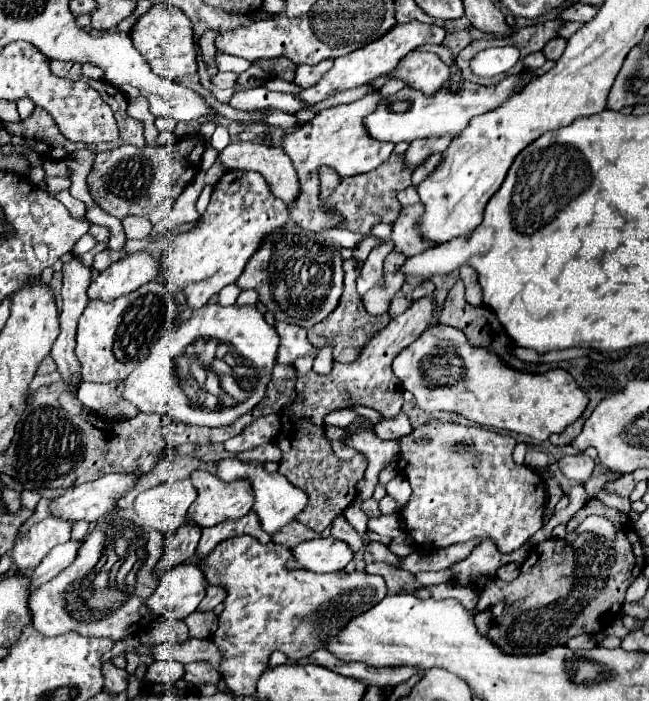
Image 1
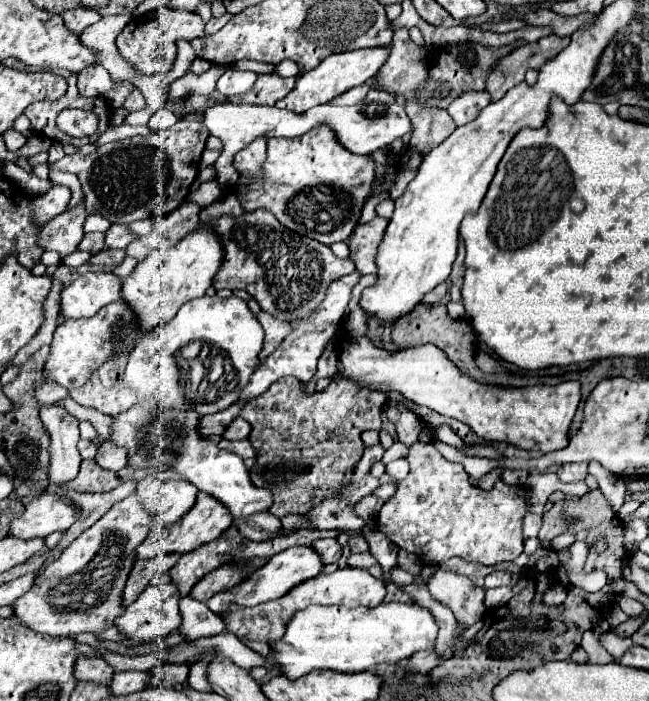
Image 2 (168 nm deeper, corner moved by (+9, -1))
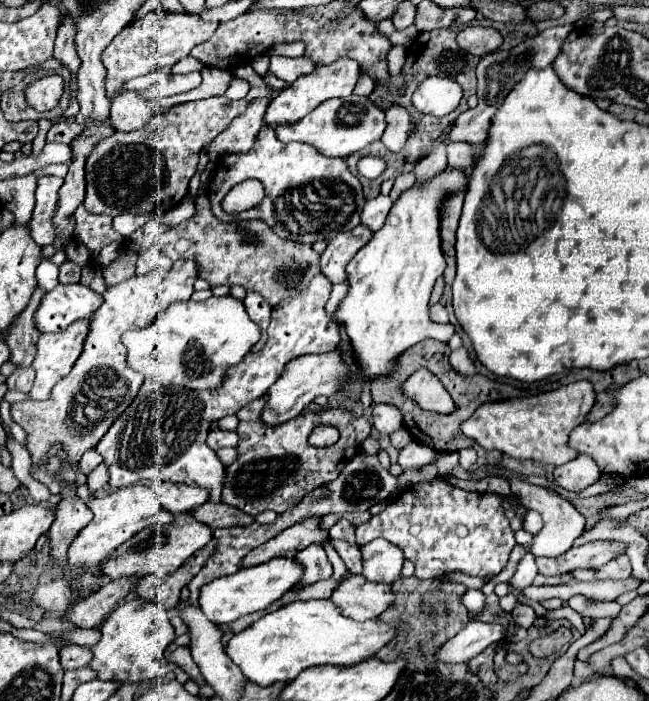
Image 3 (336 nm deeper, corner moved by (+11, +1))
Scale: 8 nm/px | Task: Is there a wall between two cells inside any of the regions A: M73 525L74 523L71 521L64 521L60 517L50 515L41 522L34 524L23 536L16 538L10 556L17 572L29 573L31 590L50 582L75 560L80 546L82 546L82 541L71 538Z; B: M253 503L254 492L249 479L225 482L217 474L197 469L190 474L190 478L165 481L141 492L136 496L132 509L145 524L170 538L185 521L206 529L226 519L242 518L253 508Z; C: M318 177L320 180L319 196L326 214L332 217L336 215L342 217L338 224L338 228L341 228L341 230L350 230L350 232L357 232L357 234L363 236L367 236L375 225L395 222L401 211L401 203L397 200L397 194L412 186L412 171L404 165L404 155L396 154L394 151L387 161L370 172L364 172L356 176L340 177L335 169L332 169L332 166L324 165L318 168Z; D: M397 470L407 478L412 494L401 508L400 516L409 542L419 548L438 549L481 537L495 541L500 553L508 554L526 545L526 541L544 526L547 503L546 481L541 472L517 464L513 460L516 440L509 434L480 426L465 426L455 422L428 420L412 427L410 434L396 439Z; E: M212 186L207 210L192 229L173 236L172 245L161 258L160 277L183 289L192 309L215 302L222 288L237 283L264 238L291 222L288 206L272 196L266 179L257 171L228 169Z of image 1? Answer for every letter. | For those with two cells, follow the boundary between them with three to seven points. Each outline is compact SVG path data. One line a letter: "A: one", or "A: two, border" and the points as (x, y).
A: two, border (72, 539), (58, 543), (28, 572)
B: two, border (190, 478), (196, 495), (186, 512), (186, 520)
C: one
D: one
E: one

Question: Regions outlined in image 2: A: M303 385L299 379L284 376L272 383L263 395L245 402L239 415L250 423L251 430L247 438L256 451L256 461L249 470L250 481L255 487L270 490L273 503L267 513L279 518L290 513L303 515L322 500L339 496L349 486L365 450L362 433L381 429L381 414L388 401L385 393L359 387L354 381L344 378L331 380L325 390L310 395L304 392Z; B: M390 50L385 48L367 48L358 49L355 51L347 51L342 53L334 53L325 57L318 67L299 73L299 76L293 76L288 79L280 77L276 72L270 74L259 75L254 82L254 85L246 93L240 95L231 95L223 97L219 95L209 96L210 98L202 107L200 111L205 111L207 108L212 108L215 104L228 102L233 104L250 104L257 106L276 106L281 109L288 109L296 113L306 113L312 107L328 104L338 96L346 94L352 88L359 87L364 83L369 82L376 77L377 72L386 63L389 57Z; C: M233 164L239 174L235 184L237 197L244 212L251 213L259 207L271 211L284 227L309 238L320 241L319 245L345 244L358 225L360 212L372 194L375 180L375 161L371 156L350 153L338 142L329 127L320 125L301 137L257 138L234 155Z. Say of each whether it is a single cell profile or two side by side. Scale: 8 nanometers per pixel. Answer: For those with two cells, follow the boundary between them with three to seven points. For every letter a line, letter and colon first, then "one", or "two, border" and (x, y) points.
A: one
B: two, border (297, 77), (293, 87), (276, 105)
C: two, border (267, 138), (265, 142), (265, 158), (260, 167), (261, 174), (239, 174)

